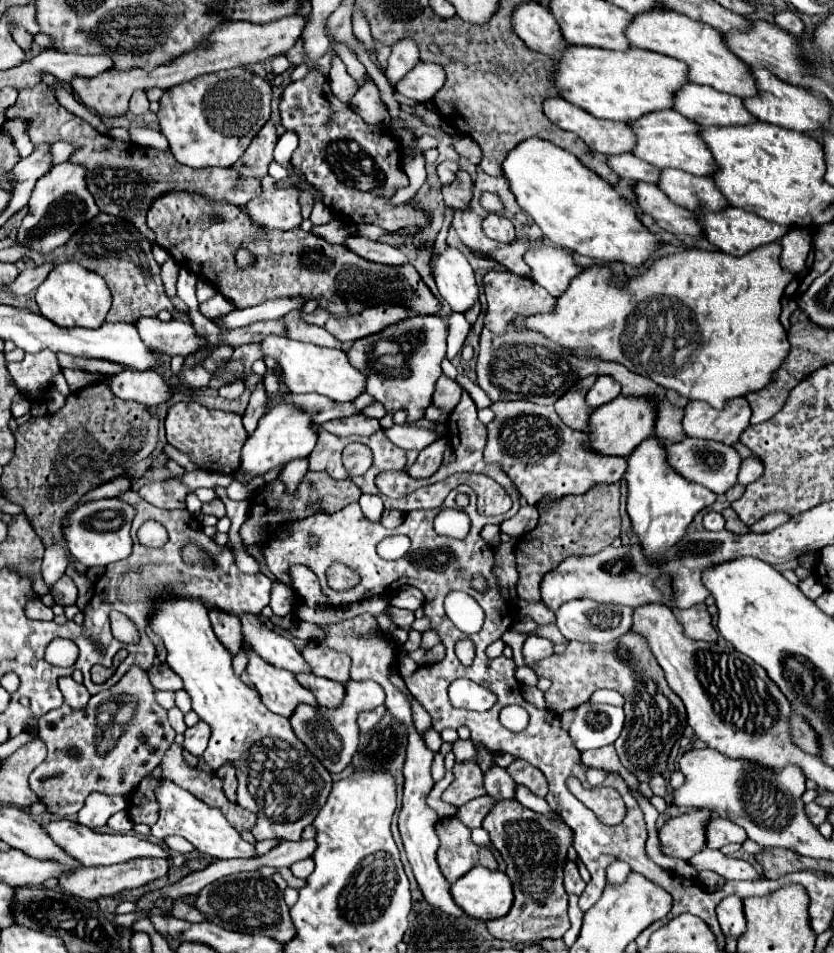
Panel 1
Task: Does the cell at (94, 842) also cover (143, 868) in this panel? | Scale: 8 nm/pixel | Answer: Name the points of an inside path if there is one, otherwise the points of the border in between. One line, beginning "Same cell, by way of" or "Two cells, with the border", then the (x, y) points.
Two cells, with the border (79, 865), (84, 865), (85, 867), (114, 865), (119, 863), (126, 863), (130, 860), (138, 858), (165, 858), (171, 861)

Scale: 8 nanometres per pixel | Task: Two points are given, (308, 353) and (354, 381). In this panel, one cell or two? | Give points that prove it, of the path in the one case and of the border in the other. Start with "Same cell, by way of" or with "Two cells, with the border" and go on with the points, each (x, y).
Same cell, by way of (333, 368)

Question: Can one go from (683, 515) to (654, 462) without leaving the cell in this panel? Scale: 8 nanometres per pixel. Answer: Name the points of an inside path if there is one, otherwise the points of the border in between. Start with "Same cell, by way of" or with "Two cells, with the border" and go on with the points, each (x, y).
Same cell, by way of (672, 495)

